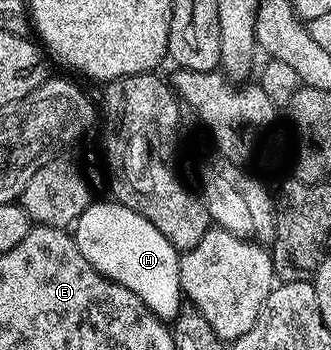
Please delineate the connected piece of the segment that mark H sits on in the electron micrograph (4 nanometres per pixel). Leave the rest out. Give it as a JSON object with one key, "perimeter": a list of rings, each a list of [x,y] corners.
{"perimeter":[[[92,201],[73,224],[75,244],[81,249],[81,257],[106,279],[137,293],[156,317],[173,321],[185,303],[179,276],[180,252],[140,211],[114,201],[106,202]]]}

